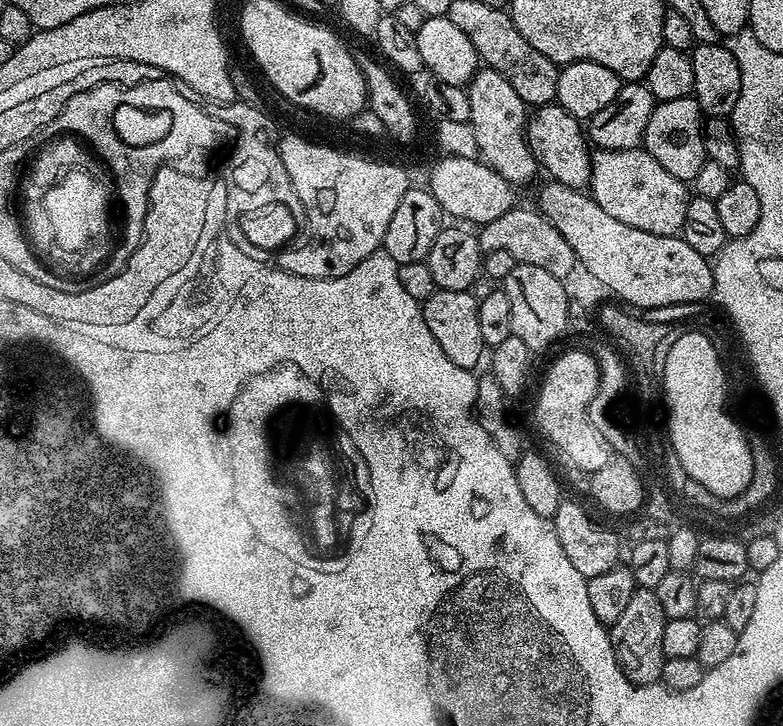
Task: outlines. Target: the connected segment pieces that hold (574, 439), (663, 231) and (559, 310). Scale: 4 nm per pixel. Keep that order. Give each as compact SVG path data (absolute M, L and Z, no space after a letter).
M590 351L564 352L549 366L536 396L536 424L541 434L585 474L602 470L614 456L588 413L598 385L599 370Z
M643 147L593 151L588 188L592 200L598 202L610 218L618 218L618 222L626 222L626 226L634 226L634 230L646 230L646 234L659 236L675 236L684 231L689 185L674 178L674 174L668 173Z
M529 263L516 264L514 270L502 281L502 291L510 299L510 322L512 323L512 335L522 338L526 346L530 346L533 354L540 354L543 348L548 348L563 332L569 331L568 304L570 295L565 290L565 283L555 278L548 270Z

